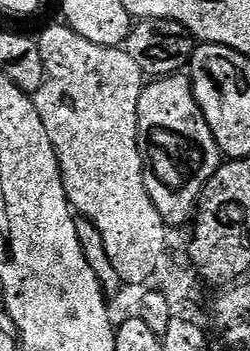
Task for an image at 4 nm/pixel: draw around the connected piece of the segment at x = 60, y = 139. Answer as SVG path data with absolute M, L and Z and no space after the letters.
M61 22L51 25L39 37L39 45L45 77L36 95L32 97L32 102L57 155L72 211L78 217L91 221L95 230L99 230L103 250L107 252L118 281L141 284L154 275L155 260L167 252L167 225L159 210L155 210L155 202L151 202L147 194L147 186L143 182L141 151L137 145L137 111L143 73L139 66L135 66L131 54L127 54L124 47L95 46L95 42L79 38L75 30Z

